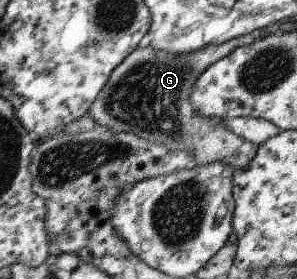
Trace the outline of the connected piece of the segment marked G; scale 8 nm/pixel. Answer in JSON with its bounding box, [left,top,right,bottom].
[86,32,260,169]

